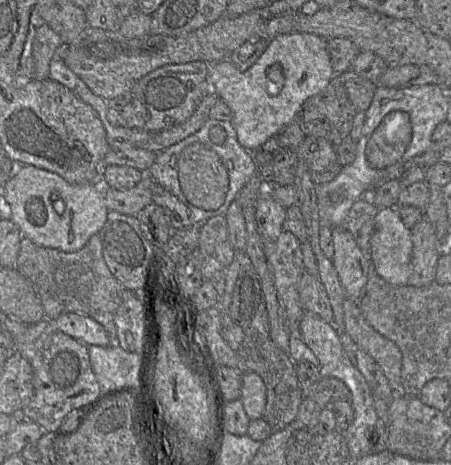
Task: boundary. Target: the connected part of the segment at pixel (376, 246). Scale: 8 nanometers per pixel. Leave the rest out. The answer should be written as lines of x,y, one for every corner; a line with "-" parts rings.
396,207
380,208
374,220
369,250
369,257
378,275
392,285
408,285
412,273
412,248
411,230
403,223

